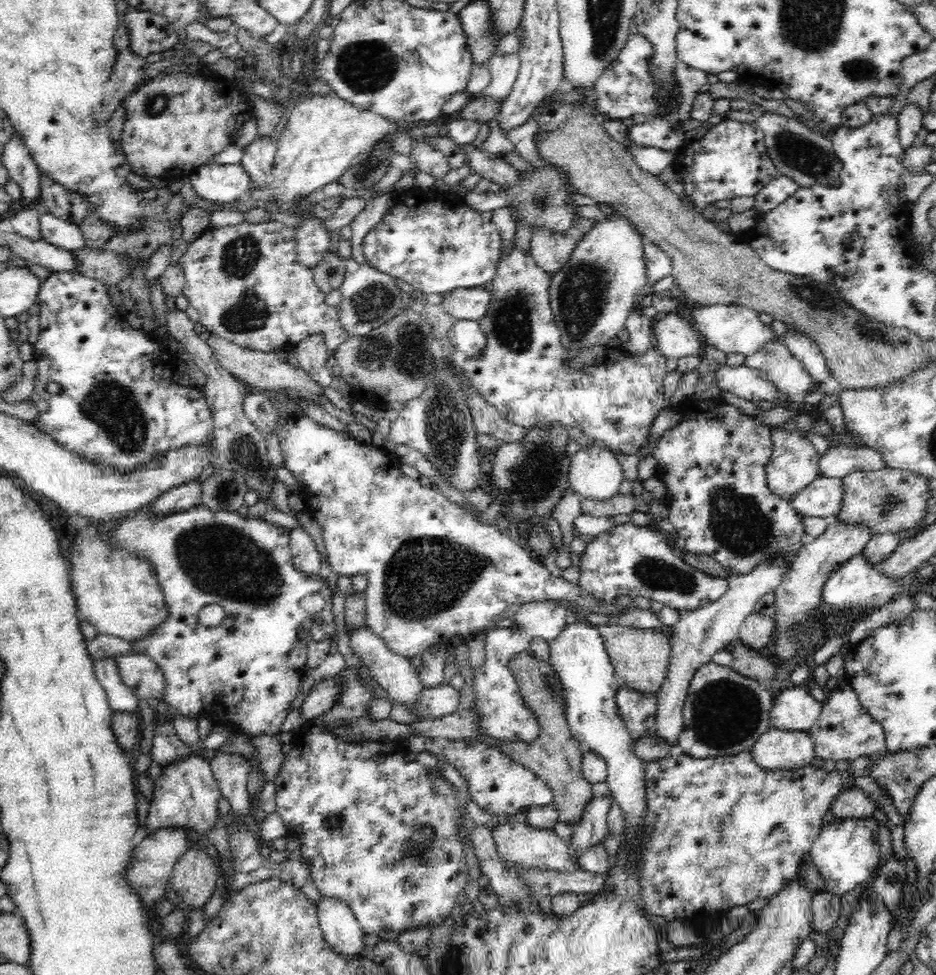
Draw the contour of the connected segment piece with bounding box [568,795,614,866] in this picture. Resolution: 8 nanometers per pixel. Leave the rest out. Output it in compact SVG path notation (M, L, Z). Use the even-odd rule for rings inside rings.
M612 795L598 796L598 798L593 797L584 812L583 820L580 821L577 826L574 826L575 832L572 834L568 844L572 854L575 855L576 866L579 866L579 864L577 864L577 858L580 856L580 853L584 852L584 850L588 850L588 848L592 848L592 846L603 843L605 837L609 835L607 817L613 803L614 799Z

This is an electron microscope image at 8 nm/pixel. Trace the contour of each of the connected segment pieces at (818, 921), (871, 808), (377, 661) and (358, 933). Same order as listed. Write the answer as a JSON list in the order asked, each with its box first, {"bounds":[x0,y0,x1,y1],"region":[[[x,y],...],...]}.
[{"bounds":[812,891,841,934],"region":[[[823,891],[816,893],[812,900],[812,926],[814,934],[817,932],[828,932],[836,926],[841,914],[841,898]]]},{"bounds":[830,788,877,818],"region":[[[851,788],[832,802],[830,810],[836,818],[872,818],[877,813],[877,806],[864,790]]]},{"bounds":[347,626,423,704],"region":[[[360,626],[354,630],[347,630],[350,637],[350,646],[359,660],[369,668],[369,672],[376,682],[387,692],[387,696],[398,704],[410,704],[423,689],[419,674],[410,663],[410,659],[392,653],[386,643],[374,634],[367,626]]]},{"bounds":[317,895,365,957],"region":[[[322,895],[317,906],[317,921],[325,941],[332,950],[350,957],[360,957],[365,944],[365,933],[352,910],[329,895]]]}]

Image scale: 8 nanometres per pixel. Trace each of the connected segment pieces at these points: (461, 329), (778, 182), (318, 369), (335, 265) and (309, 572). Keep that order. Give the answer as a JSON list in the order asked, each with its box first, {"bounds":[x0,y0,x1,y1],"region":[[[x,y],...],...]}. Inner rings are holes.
[{"bounds":[452,321,487,359],"region":[[[456,321],[452,333],[456,349],[464,353],[466,359],[478,359],[483,354],[487,335],[482,332],[478,321]]]},{"bounds":[753,175,799,214],"region":[[[780,175],[778,178],[772,179],[764,188],[761,188],[755,195],[755,203],[753,209],[758,214],[767,213],[769,210],[776,208],[789,195],[794,194],[798,190],[799,184],[787,176]]]},{"bounds":[294,336,334,391],"region":[[[320,336],[306,338],[300,341],[294,352],[298,366],[326,391],[326,388],[331,386],[334,376],[326,369],[326,362],[332,354],[329,353],[328,346],[322,338]]]},{"bounds":[312,250,345,296],"region":[[[331,250],[324,256],[324,260],[312,269],[312,278],[316,287],[326,296],[342,286],[345,271],[343,259],[337,255],[336,251]]]},{"bounds":[289,526,321,576],"region":[[[301,526],[292,528],[289,534],[289,547],[294,567],[306,576],[320,575],[321,555],[310,534]]]}]

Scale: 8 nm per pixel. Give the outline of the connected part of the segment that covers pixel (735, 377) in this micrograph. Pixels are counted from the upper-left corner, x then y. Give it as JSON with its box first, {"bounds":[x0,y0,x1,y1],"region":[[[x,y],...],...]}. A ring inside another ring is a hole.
{"bounds":[714,364,781,403],"region":[[[724,364],[716,370],[714,376],[716,386],[720,390],[725,390],[730,394],[736,394],[740,398],[753,402],[767,400],[772,403],[781,395],[773,382],[766,380],[766,377],[757,369],[748,366],[731,368]]]}

